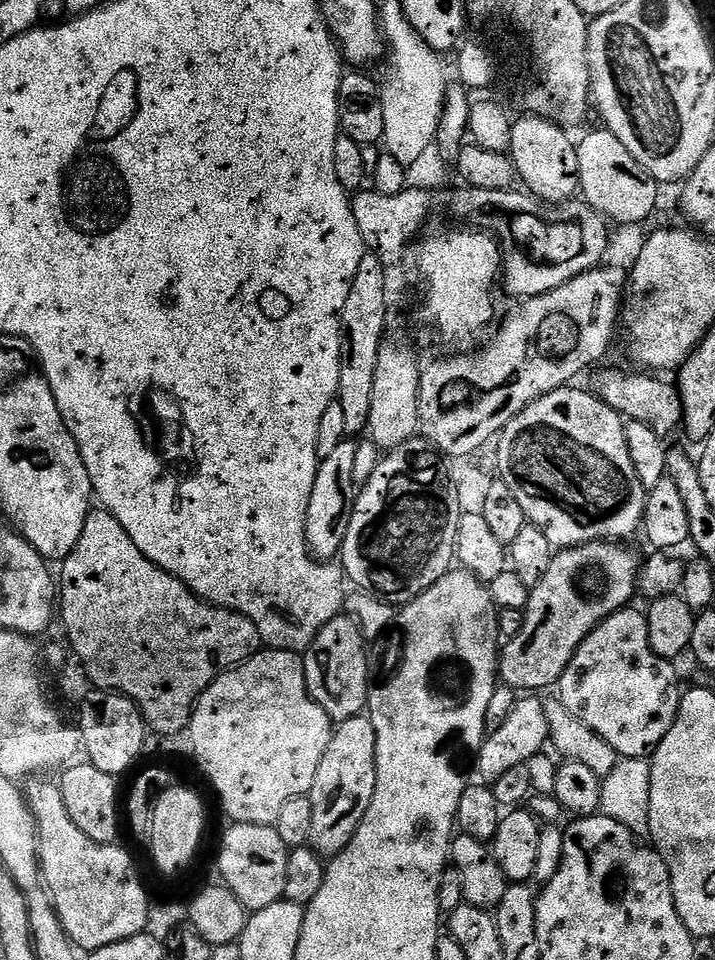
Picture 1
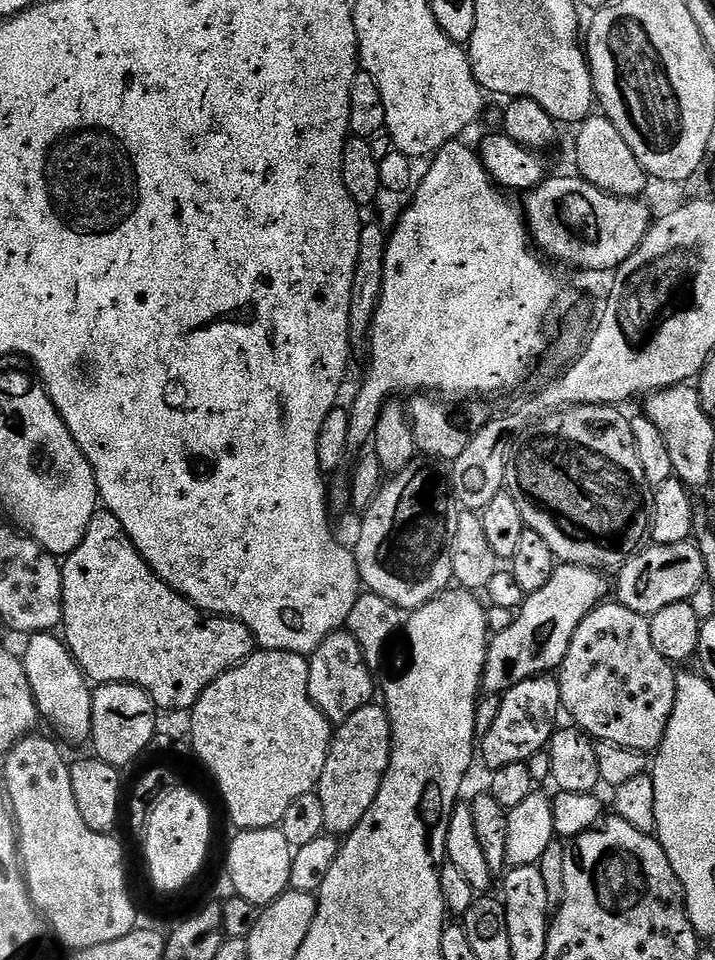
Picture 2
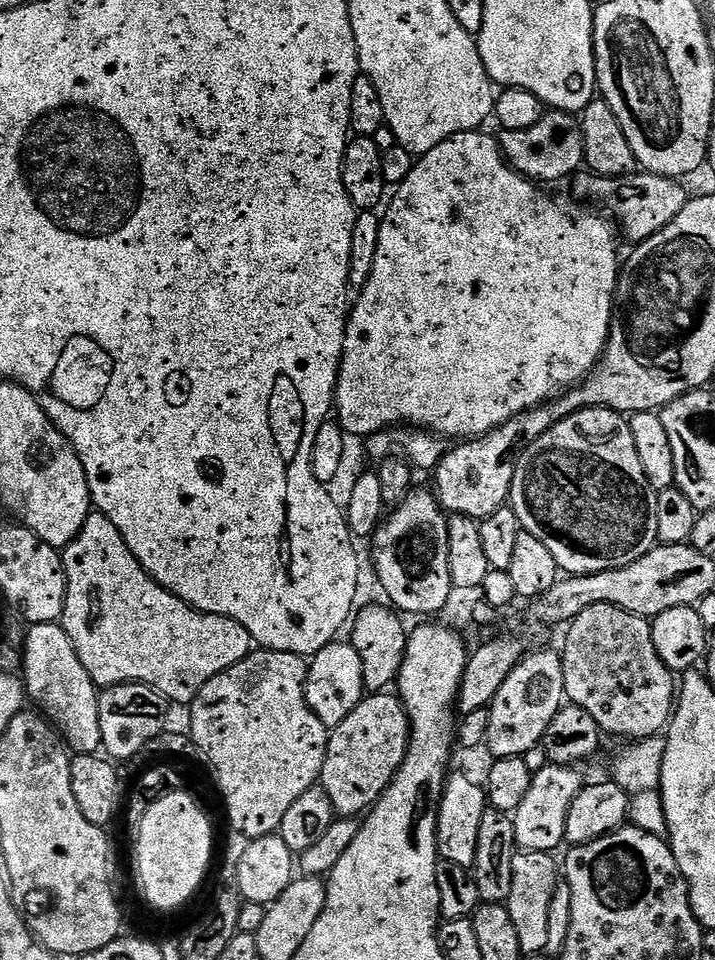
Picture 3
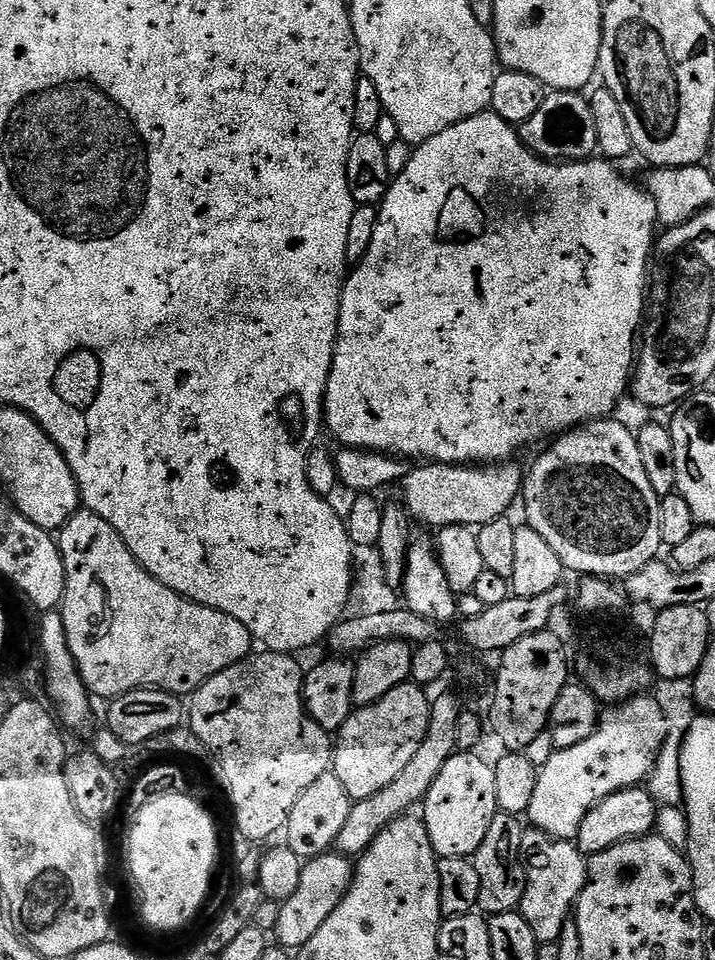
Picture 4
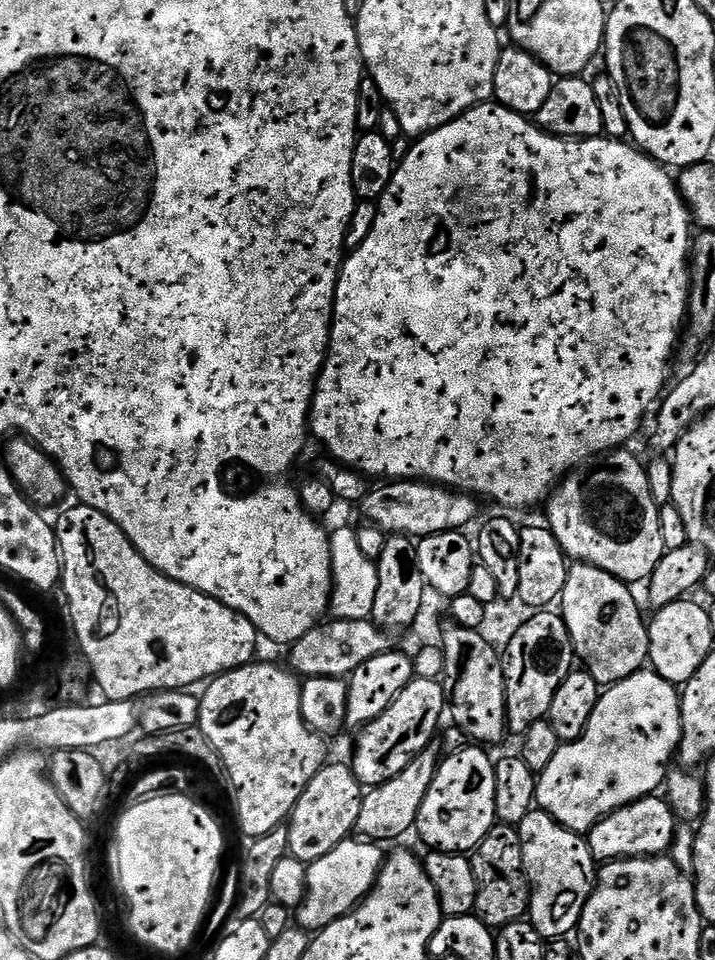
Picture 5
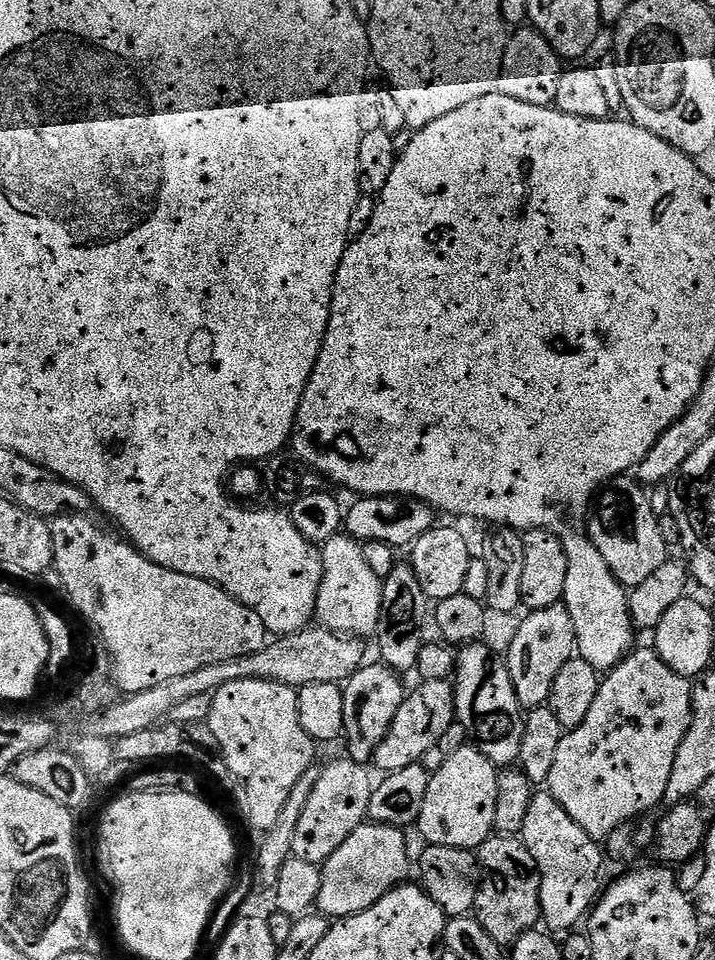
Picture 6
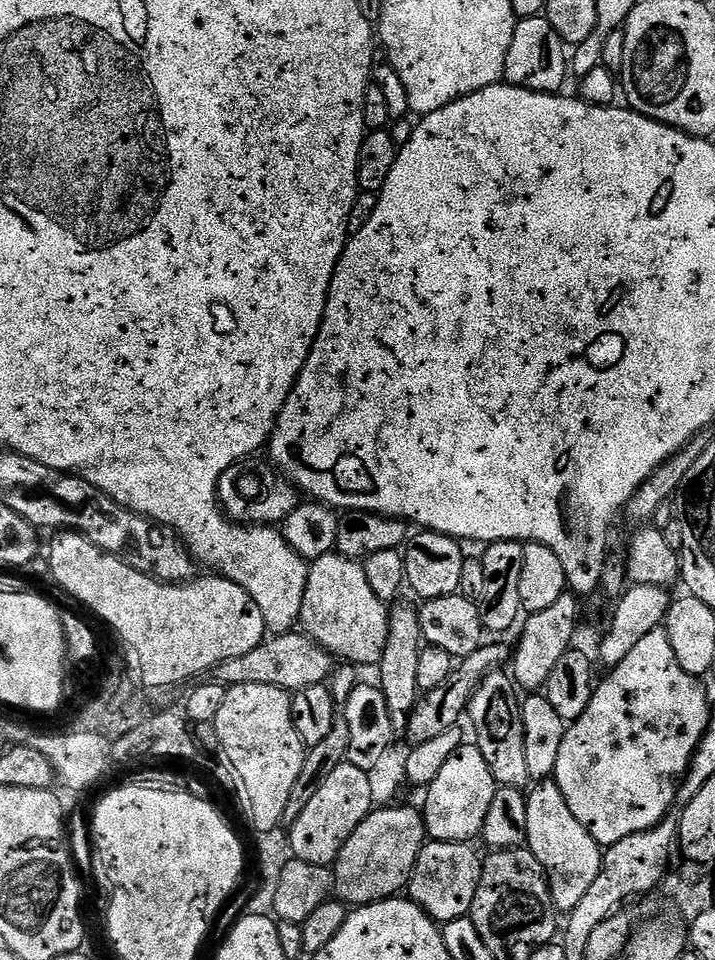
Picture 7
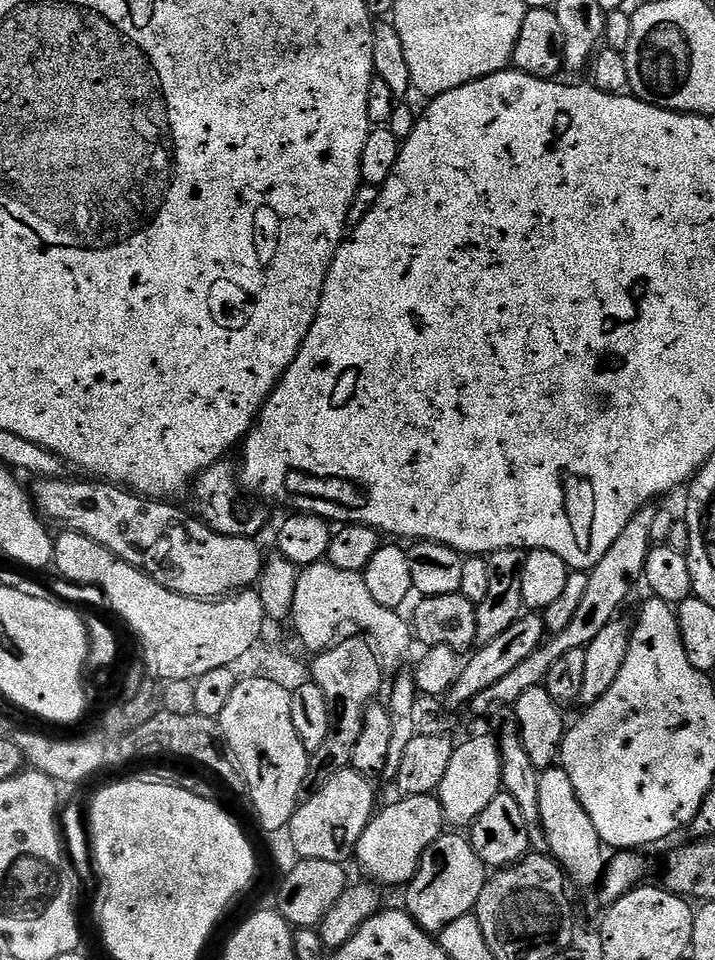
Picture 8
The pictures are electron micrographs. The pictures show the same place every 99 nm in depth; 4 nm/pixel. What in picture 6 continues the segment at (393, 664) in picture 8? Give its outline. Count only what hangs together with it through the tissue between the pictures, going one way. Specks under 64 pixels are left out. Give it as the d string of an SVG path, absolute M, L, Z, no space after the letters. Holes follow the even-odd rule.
M337 534L321 547L321 556L323 576L316 595L317 621L341 635L371 637L380 617L383 581L367 565L361 543L347 534Z

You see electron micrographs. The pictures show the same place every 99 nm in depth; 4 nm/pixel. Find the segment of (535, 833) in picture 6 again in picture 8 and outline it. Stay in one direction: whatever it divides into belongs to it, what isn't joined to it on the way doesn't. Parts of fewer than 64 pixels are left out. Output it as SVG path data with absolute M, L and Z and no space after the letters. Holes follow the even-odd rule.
M559 766L543 769L539 773L538 809L541 811L541 826L545 831L548 852L553 860L564 870L564 875L582 887L588 888L597 883L604 874L606 863L605 845L600 843L598 830L594 830L594 822L590 822L590 814L582 810L582 802L578 802L578 794L574 794L574 786L570 783L570 774Z

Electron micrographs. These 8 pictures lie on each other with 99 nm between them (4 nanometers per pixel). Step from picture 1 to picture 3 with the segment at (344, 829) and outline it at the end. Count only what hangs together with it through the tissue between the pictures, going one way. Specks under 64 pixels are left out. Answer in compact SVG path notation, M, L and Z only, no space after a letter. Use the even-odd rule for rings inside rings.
M388 690L365 695L363 702L354 710L350 710L348 717L337 728L331 729L328 753L320 771L319 783L326 790L337 817L356 818L371 809L399 772L408 753L408 741L411 738L412 725L408 722L408 709L404 707L399 695Z

